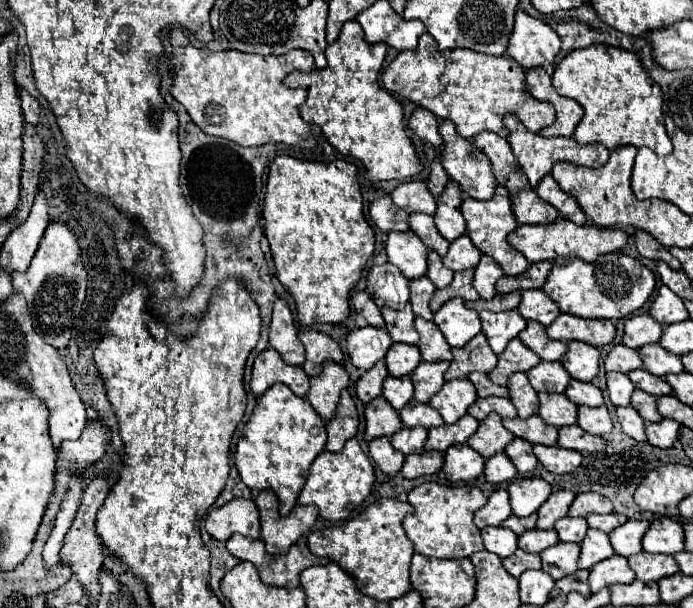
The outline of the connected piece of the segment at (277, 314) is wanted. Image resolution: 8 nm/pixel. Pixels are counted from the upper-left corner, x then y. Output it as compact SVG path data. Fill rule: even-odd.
M278 298L272 308L270 348L274 348L280 358L290 366L300 366L304 362L304 346L298 340L298 330L294 326L288 302L282 298Z

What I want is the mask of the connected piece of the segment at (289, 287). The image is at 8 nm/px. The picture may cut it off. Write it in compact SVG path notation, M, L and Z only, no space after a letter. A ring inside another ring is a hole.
M276 156L270 164L266 180L266 198L262 208L264 236L268 238L276 276L296 302L296 318L302 326L316 322L340 324L350 314L348 296L360 280L366 262L374 252L374 232L362 214L362 196L358 186L358 170L348 160L304 162L292 156Z

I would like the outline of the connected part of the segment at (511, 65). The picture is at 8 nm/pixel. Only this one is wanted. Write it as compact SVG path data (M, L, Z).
M422 34L416 50L402 50L384 70L382 84L388 92L400 94L414 104L430 110L434 116L452 120L456 132L466 140L488 130L498 136L504 134L502 118L506 114L518 116L518 120L530 130L538 132L550 126L556 118L552 104L538 102L526 90L524 70L508 56L484 56L472 50L440 52L430 34Z

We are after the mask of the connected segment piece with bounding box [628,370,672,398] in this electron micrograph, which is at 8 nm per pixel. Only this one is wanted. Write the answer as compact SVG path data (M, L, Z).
M632 370L632 372L628 372L628 378L632 380L632 384L636 388L640 388L640 390L644 390L656 398L660 398L664 394L672 394L672 388L668 386L668 382L664 382L658 376L652 376L646 370Z

